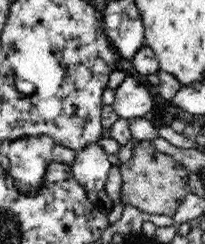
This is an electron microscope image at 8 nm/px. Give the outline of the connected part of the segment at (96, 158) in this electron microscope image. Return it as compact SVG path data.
M98 142L87 144L76 152L74 162L69 165L73 177L84 190L102 190L112 166L108 161L107 152Z

